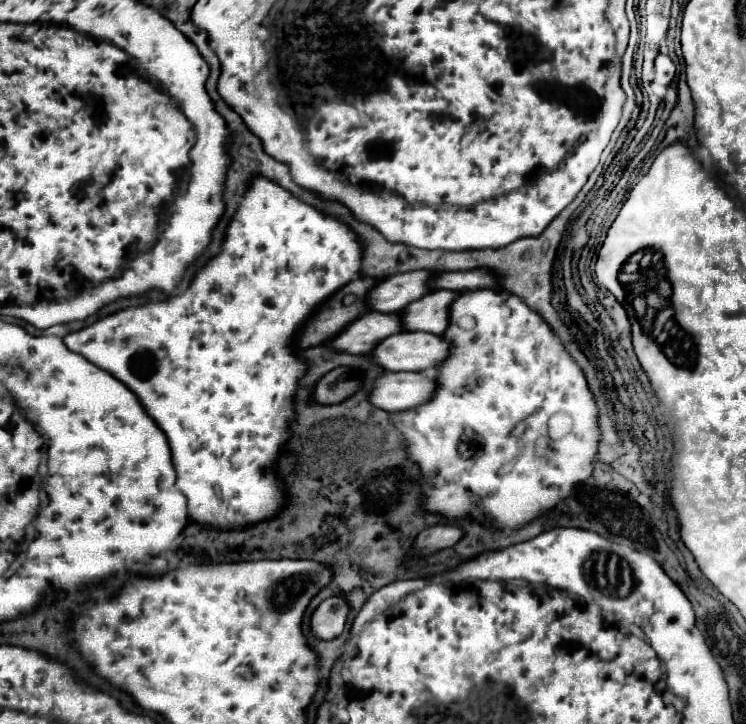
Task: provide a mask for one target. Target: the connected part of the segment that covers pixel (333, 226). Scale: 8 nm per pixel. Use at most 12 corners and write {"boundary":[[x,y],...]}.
{"boundary":[[260,177],[184,293],[64,337],[140,397],[188,517],[272,519],[304,365],[358,275]]}

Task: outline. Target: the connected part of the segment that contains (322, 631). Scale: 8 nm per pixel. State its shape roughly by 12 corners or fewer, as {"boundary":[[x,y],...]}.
{"boundary":[[342,597],[318,605],[312,631],[334,639],[344,631],[350,605]]}

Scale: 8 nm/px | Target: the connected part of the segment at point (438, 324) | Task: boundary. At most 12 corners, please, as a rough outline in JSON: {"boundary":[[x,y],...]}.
{"boundary":[[430,291],[398,315],[404,331],[442,335],[454,291]]}

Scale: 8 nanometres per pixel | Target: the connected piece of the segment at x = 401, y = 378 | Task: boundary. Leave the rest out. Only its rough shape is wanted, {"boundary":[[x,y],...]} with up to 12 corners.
{"boundary":[[388,373],[368,401],[406,411],[432,397],[436,383],[422,373]]}

